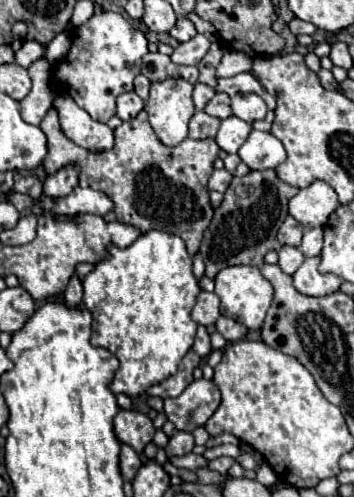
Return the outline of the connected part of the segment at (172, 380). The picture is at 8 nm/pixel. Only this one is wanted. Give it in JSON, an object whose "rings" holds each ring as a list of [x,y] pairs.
{"rings":[[[189,351],[183,357],[183,361],[179,363],[179,371],[175,375],[167,377],[165,381],[149,387],[147,395],[157,395],[161,399],[165,399],[165,397],[177,397],[193,381],[193,369],[199,365],[199,361],[201,361],[201,357],[195,351]]]}

